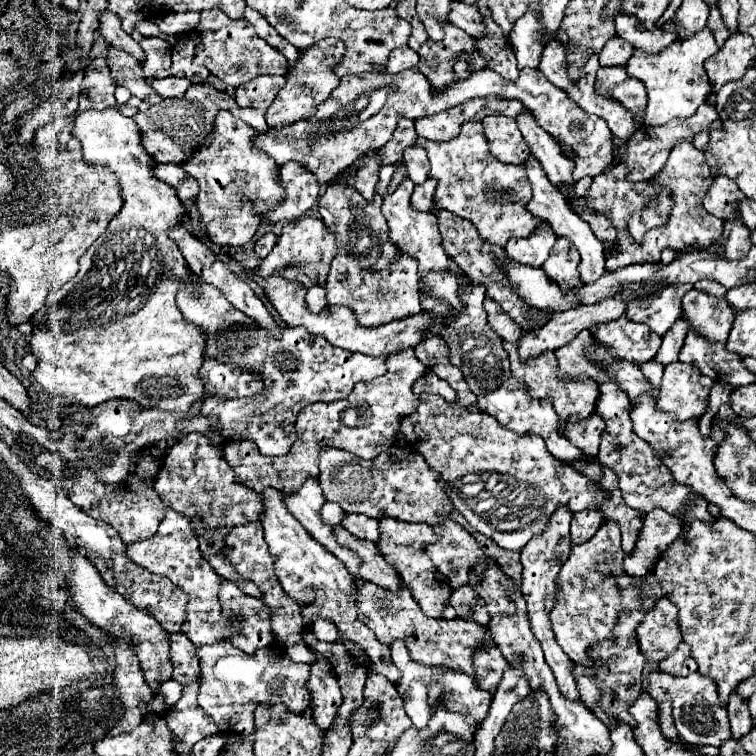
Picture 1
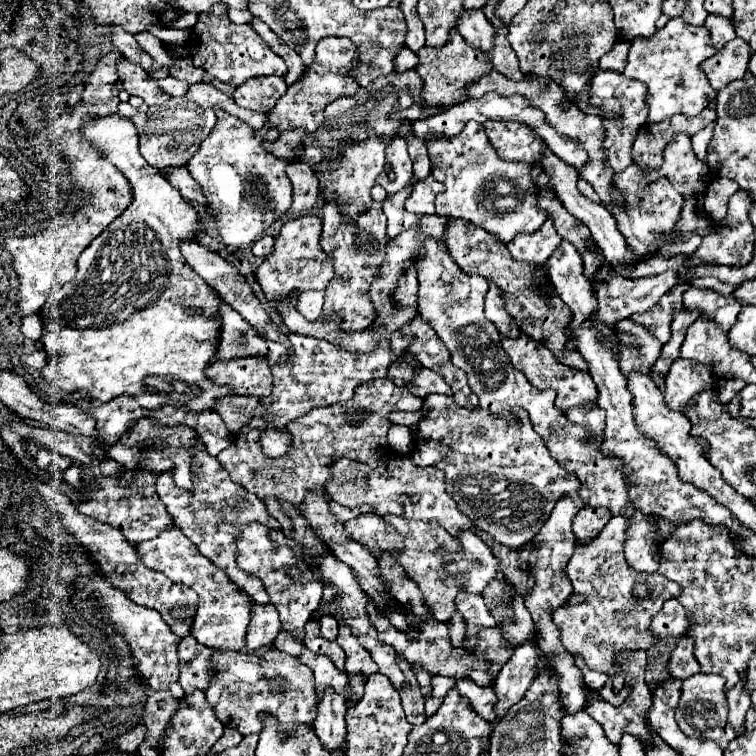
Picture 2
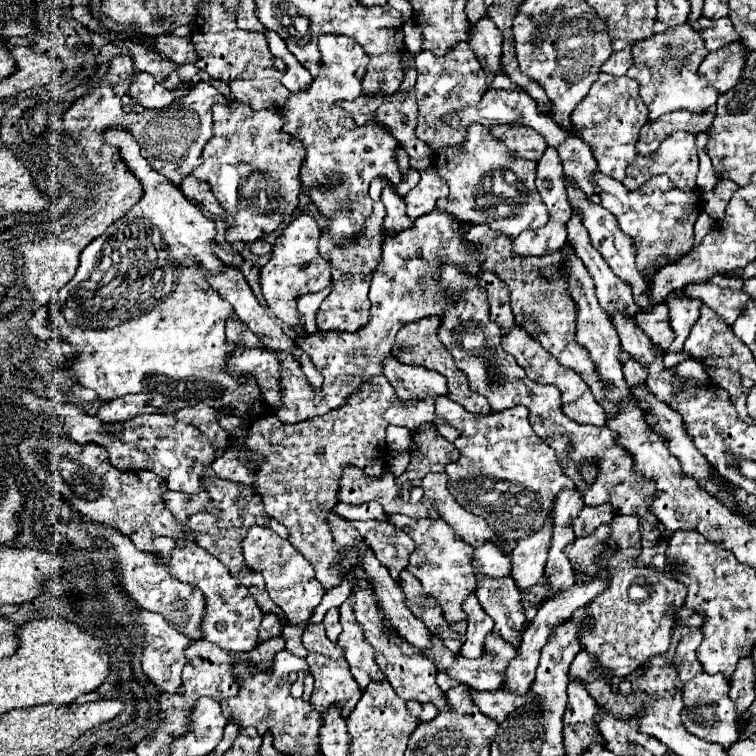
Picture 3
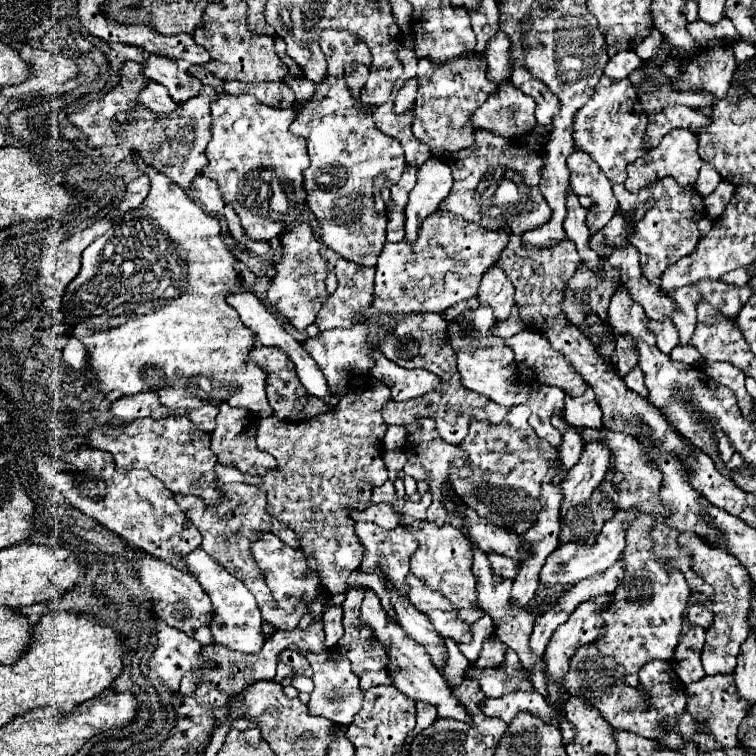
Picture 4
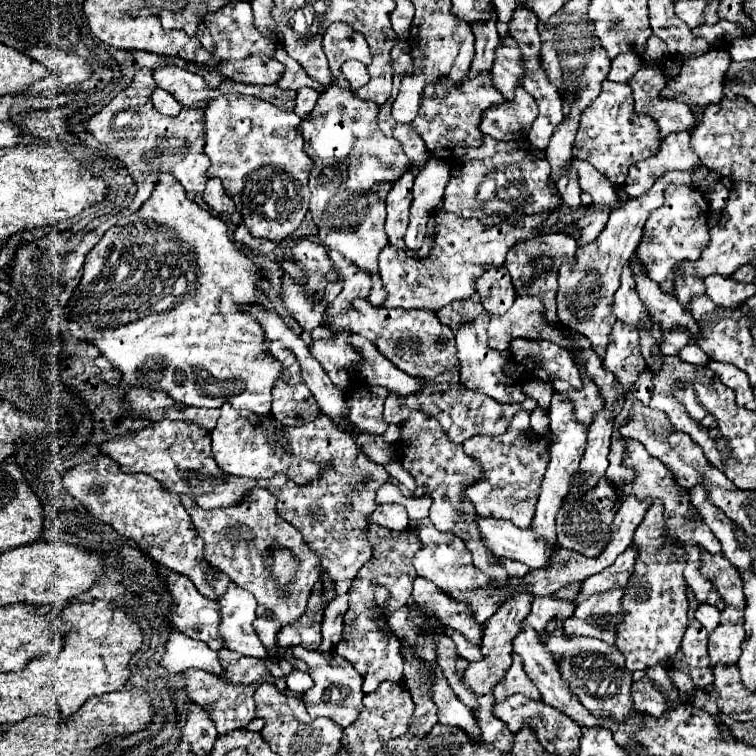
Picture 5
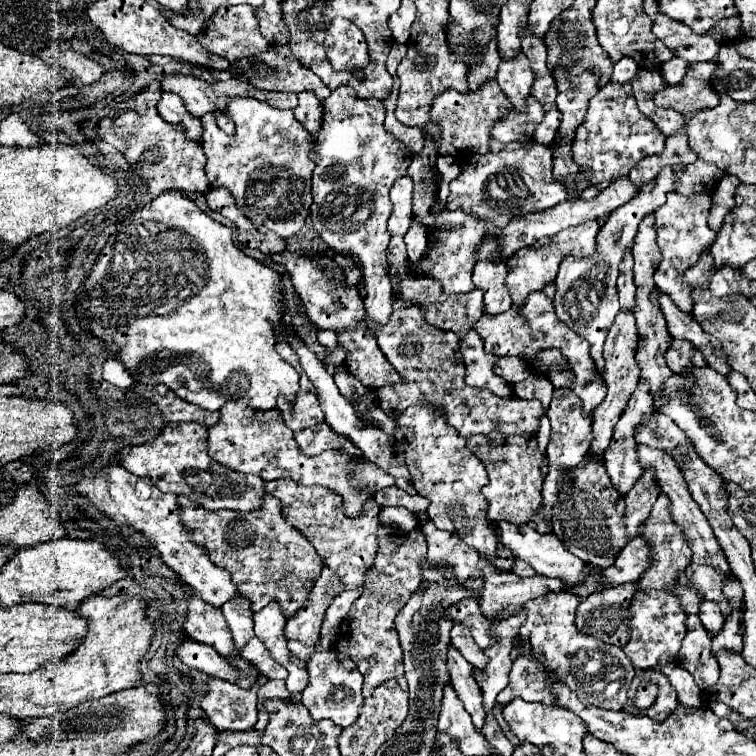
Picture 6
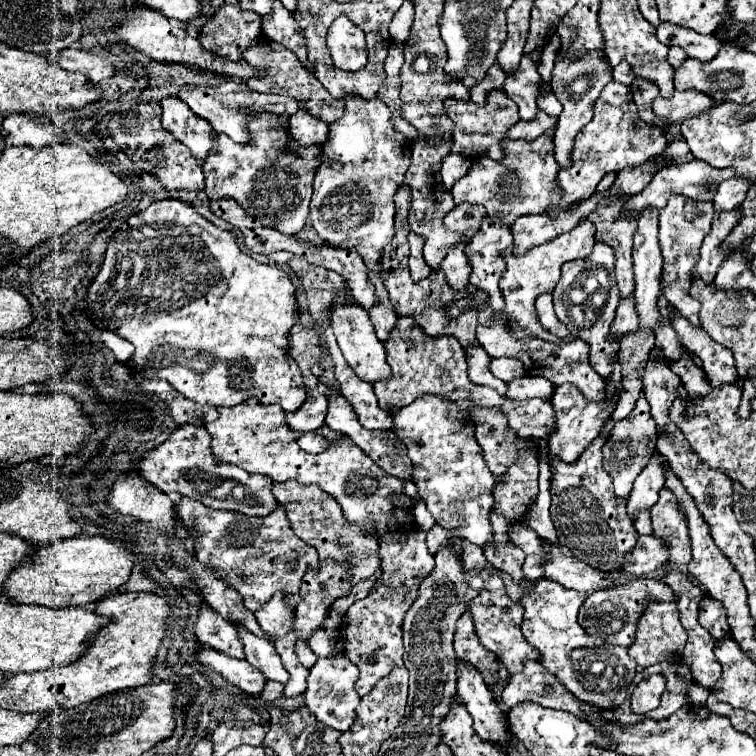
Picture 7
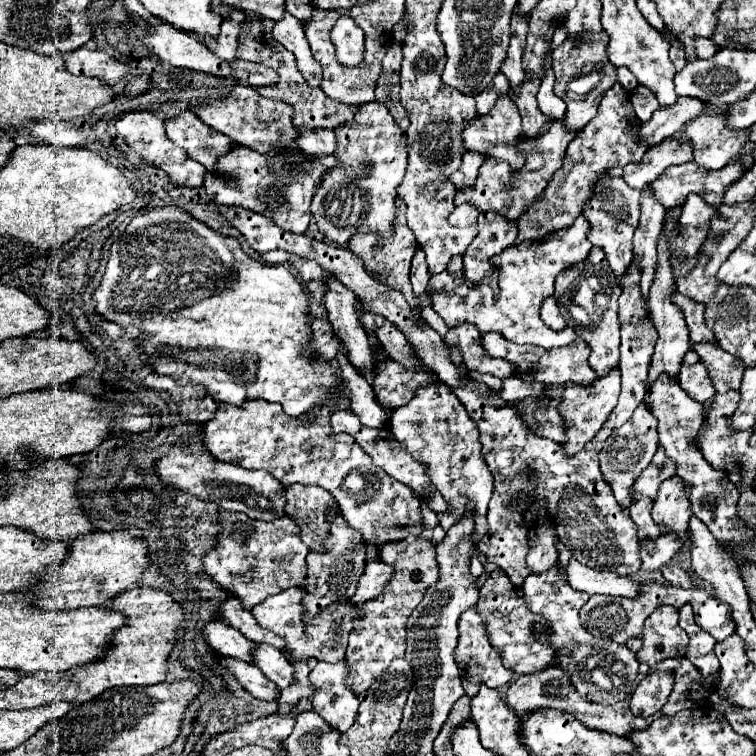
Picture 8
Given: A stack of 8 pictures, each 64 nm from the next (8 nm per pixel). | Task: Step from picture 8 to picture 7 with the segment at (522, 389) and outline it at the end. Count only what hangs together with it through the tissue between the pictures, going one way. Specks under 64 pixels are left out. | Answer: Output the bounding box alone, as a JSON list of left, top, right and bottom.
[508,376,554,400]

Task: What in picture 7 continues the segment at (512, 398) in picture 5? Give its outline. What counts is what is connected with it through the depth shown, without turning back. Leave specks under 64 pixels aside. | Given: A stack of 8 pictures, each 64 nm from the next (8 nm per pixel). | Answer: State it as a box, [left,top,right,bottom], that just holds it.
[466,340,504,396]

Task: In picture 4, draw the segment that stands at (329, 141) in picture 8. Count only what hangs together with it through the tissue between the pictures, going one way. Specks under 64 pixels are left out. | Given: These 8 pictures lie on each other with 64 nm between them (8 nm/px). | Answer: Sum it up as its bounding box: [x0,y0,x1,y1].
[284,76,316,102]

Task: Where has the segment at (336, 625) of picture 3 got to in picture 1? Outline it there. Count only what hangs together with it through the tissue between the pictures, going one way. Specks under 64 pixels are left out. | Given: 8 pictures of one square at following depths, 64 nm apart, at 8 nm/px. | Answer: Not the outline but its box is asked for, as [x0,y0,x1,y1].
[312,620,338,642]

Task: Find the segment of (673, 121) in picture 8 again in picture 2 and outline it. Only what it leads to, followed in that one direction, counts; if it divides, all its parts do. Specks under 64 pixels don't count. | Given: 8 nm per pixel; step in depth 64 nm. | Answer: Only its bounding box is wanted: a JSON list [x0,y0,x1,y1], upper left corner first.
[700,36,752,90]

